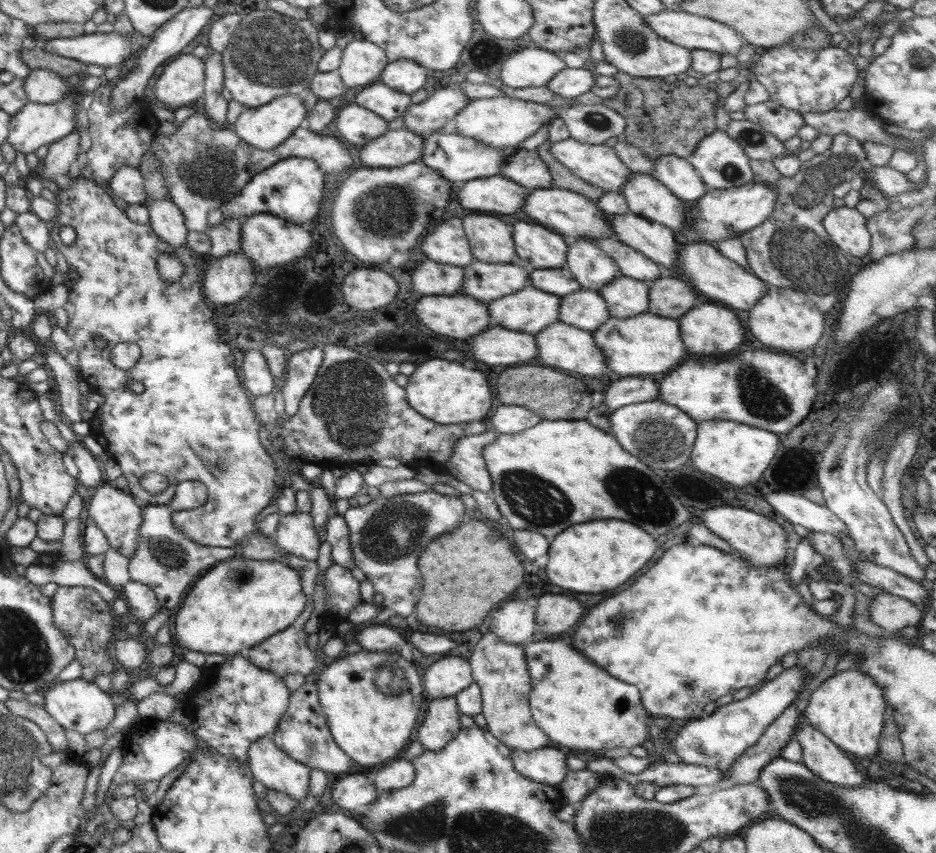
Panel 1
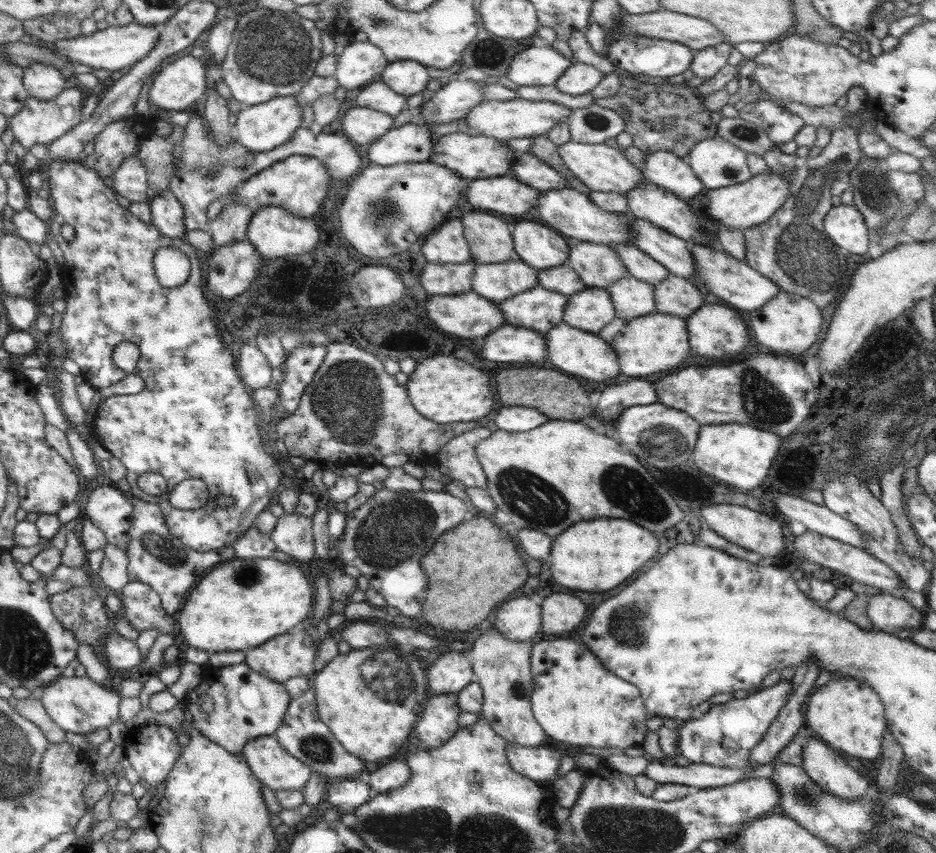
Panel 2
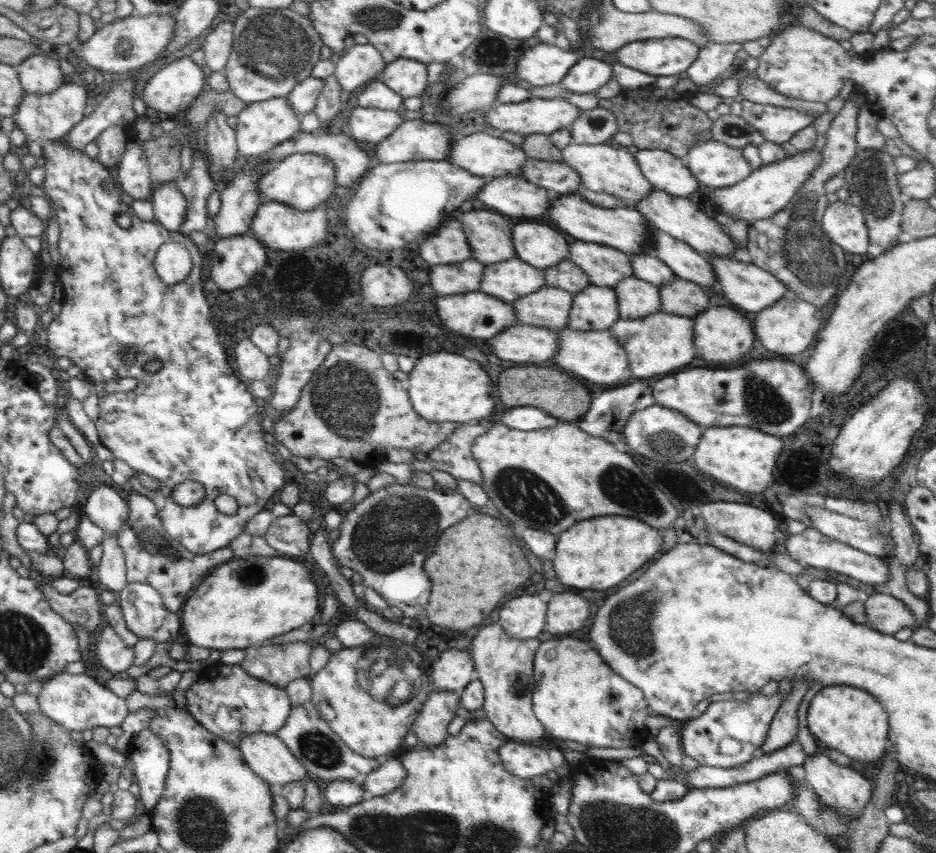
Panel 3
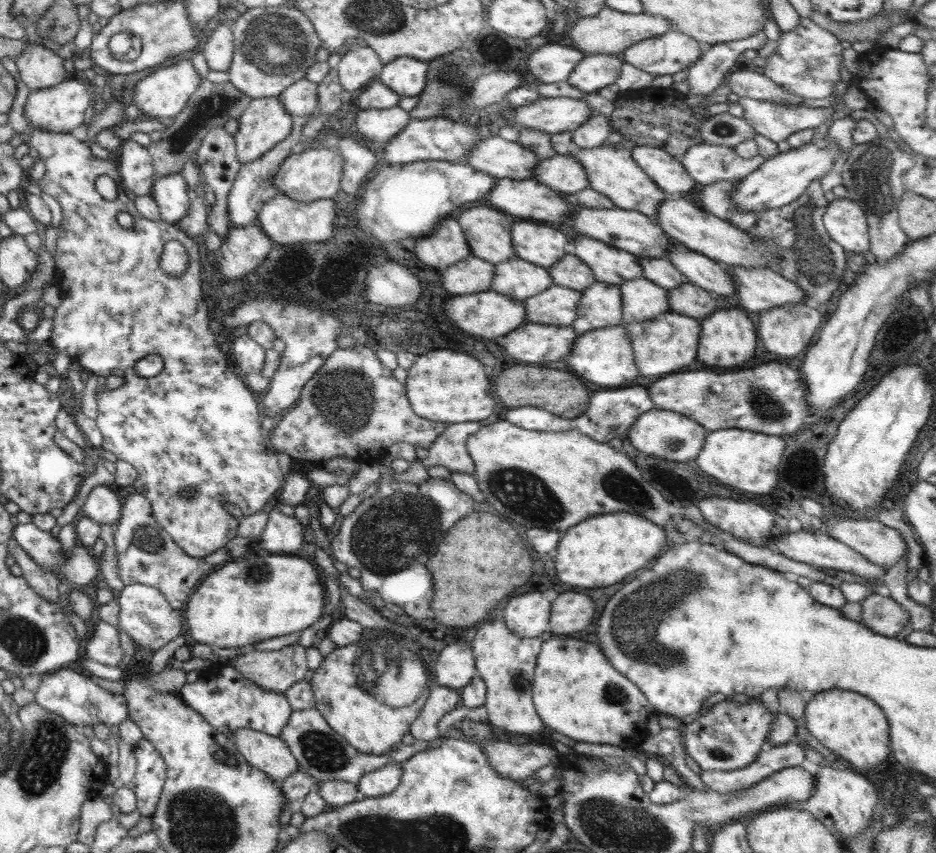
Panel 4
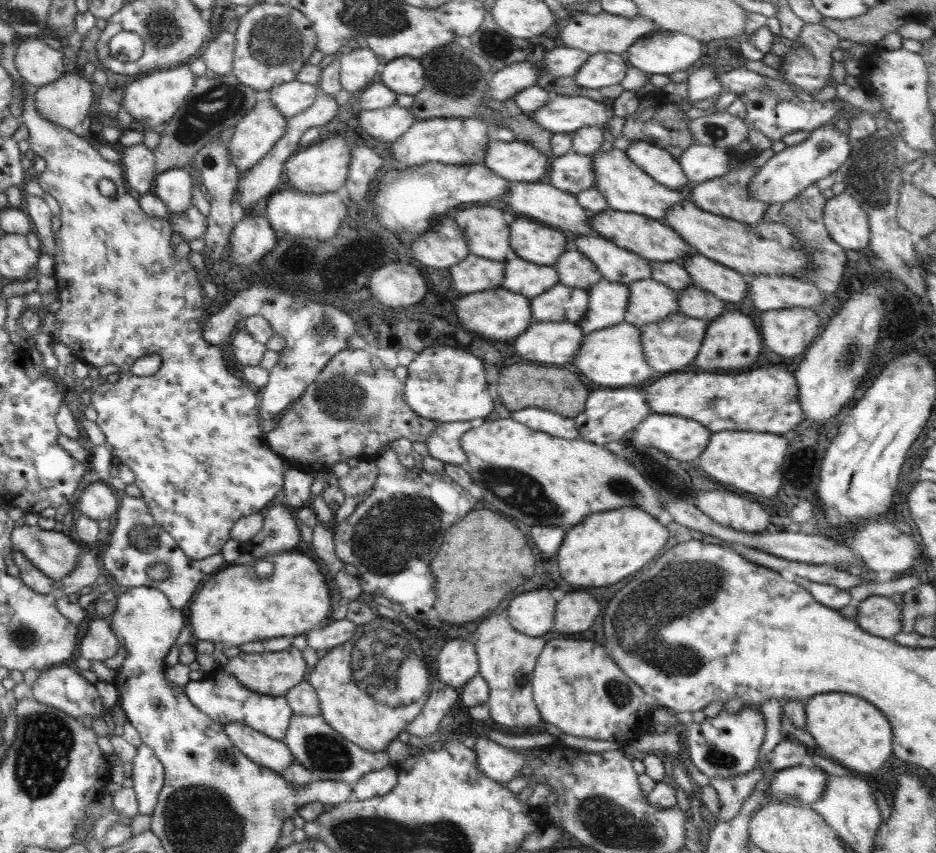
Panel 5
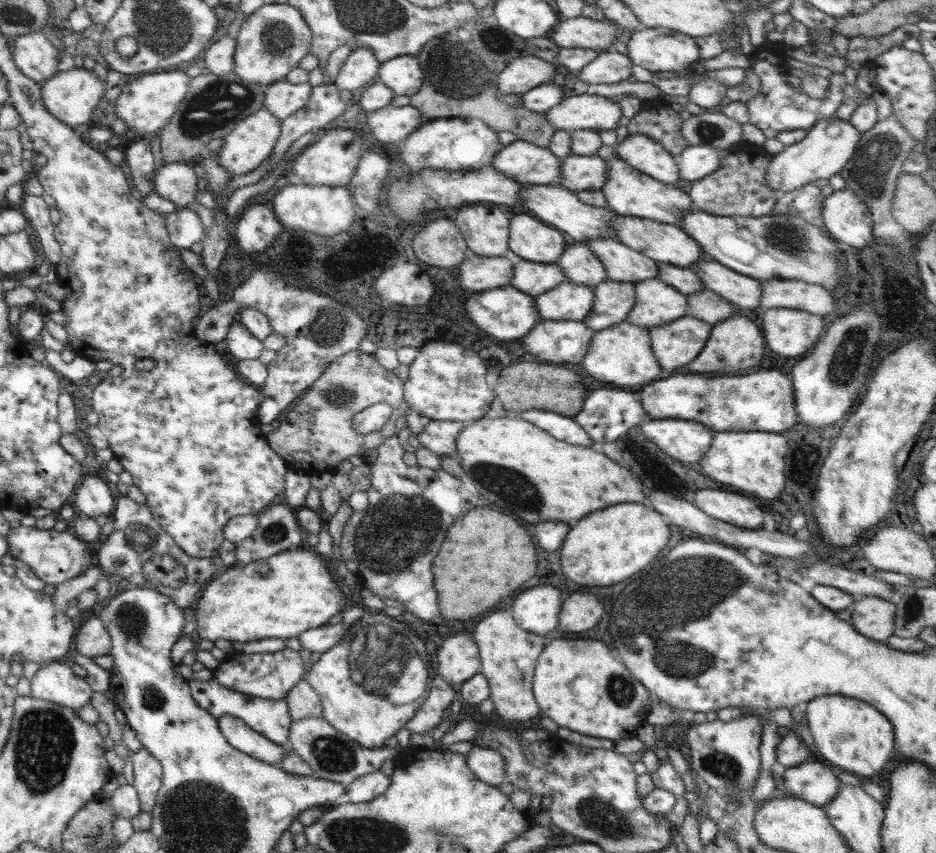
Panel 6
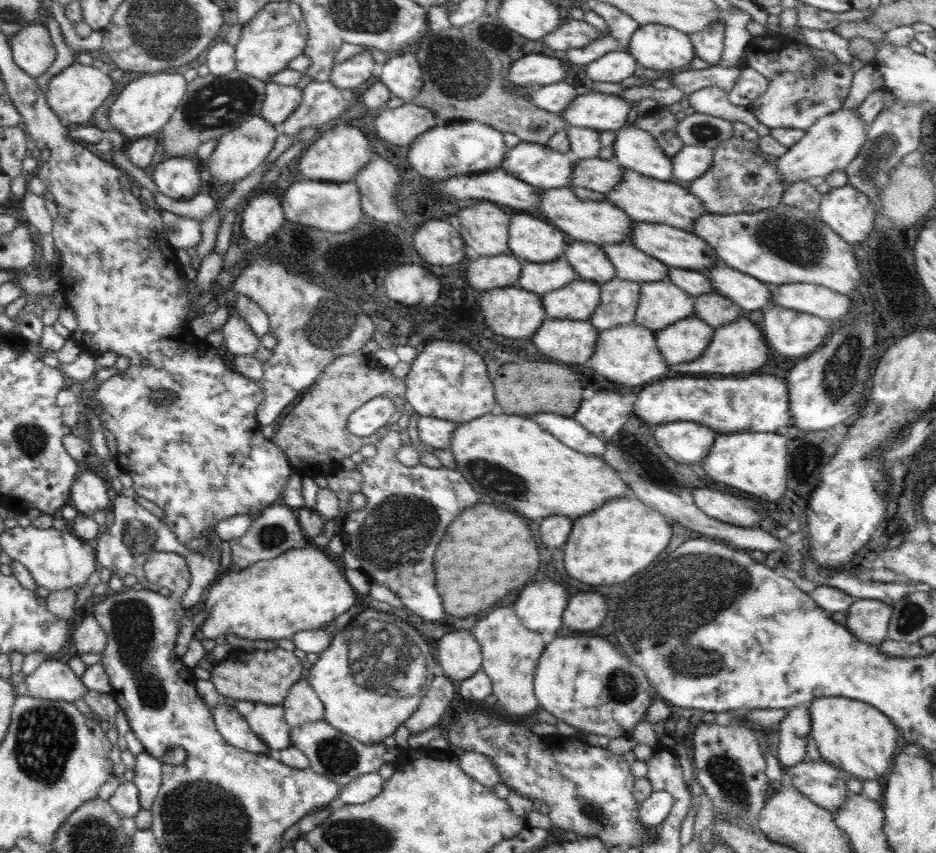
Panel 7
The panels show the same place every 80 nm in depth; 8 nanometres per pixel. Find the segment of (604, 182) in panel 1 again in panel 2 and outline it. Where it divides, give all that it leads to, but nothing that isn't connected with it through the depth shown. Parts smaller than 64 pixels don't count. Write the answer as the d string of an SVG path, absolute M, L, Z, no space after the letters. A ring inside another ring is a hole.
M570 140L566 144L557 146L557 151L566 168L592 191L616 192L626 197L633 188L646 181L643 172L626 159L623 149L605 143L586 144Z

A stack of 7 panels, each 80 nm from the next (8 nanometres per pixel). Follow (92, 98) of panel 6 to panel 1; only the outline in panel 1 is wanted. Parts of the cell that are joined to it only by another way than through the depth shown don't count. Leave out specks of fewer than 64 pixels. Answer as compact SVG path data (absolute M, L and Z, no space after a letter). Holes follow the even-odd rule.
M69 95L63 96L61 101L54 104L38 104L28 101L16 115L11 116L11 131L7 142L16 151L18 150L18 152L25 155L34 152L40 146L48 146L73 132L79 109L80 105Z

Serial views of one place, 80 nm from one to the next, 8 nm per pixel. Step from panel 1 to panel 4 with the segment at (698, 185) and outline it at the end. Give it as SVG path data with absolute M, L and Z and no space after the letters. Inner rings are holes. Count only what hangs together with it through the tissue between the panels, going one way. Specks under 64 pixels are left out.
M634 145L631 156L636 164L668 195L683 196L696 184L679 158L653 146Z

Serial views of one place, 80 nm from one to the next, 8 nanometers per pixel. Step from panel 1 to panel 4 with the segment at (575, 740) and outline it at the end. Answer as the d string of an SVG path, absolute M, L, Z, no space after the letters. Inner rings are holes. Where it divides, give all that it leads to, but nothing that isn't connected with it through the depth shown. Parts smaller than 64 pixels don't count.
M548 636L544 638L535 666L533 703L538 716L552 730L576 742L614 744L626 750L640 749L645 740L649 738L646 724L649 717L655 714L645 694L638 690L630 680L626 680L618 670L612 668L612 664L606 660L606 656L595 643L584 642L576 638L548 638Z

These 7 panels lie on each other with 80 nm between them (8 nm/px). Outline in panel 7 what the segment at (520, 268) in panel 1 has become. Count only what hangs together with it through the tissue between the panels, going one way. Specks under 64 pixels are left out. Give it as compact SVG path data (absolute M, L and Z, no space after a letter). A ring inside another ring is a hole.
M564 256L550 262L537 263L522 259L520 264L523 266L519 278L520 288L539 294L541 297L577 278L574 269L566 262Z

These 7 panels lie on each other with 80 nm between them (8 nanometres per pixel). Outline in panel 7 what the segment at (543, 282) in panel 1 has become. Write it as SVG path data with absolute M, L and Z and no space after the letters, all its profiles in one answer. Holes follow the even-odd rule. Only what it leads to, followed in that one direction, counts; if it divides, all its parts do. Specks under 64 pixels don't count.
M574 241L567 245L562 256L574 269L576 279L601 286L615 277L614 265L607 259L606 253L599 245Z

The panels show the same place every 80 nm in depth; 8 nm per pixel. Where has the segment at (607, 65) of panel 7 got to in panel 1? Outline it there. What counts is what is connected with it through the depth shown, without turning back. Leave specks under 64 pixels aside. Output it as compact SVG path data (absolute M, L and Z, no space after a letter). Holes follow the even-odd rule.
M565 66L546 86L564 98L576 98L592 88L595 73L586 68Z

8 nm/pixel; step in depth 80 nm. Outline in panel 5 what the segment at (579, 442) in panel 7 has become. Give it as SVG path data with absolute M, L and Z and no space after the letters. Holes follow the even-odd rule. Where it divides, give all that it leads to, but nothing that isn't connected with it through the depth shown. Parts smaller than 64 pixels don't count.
M524 408L512 412L516 422L526 424L532 430L540 430L556 436L556 438L579 438L579 430L575 422L568 417L556 414L554 411L538 410L538 408Z

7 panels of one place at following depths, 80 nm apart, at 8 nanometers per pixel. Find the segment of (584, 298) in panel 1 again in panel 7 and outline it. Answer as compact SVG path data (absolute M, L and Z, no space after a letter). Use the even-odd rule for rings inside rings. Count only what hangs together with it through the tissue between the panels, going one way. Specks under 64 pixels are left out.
M614 277L600 287L599 304L588 320L589 324L598 331L604 331L633 323L640 284Z

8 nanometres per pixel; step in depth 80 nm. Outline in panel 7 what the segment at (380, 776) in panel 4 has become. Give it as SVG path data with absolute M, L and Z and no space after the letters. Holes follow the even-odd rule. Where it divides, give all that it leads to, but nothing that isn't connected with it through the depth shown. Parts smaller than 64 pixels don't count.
M378 772L358 775L349 784L340 787L337 804L362 804L370 801L382 792L384 782Z

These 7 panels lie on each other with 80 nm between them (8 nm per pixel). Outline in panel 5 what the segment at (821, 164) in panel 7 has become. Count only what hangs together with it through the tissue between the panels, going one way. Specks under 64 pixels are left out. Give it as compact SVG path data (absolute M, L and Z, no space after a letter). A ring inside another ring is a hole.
M834 124L822 125L811 131L810 136L798 144L787 146L781 152L773 153L758 169L749 184L751 197L769 204L788 202L818 180L838 172L839 168L849 159L850 138L848 133L841 131Z

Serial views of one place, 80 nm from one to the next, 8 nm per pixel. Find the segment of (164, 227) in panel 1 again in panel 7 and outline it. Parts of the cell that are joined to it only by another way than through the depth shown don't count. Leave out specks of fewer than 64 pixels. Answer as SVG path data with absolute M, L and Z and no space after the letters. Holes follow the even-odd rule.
M171 157L155 164L150 177L159 192L174 200L188 200L200 190L200 173L192 157Z

